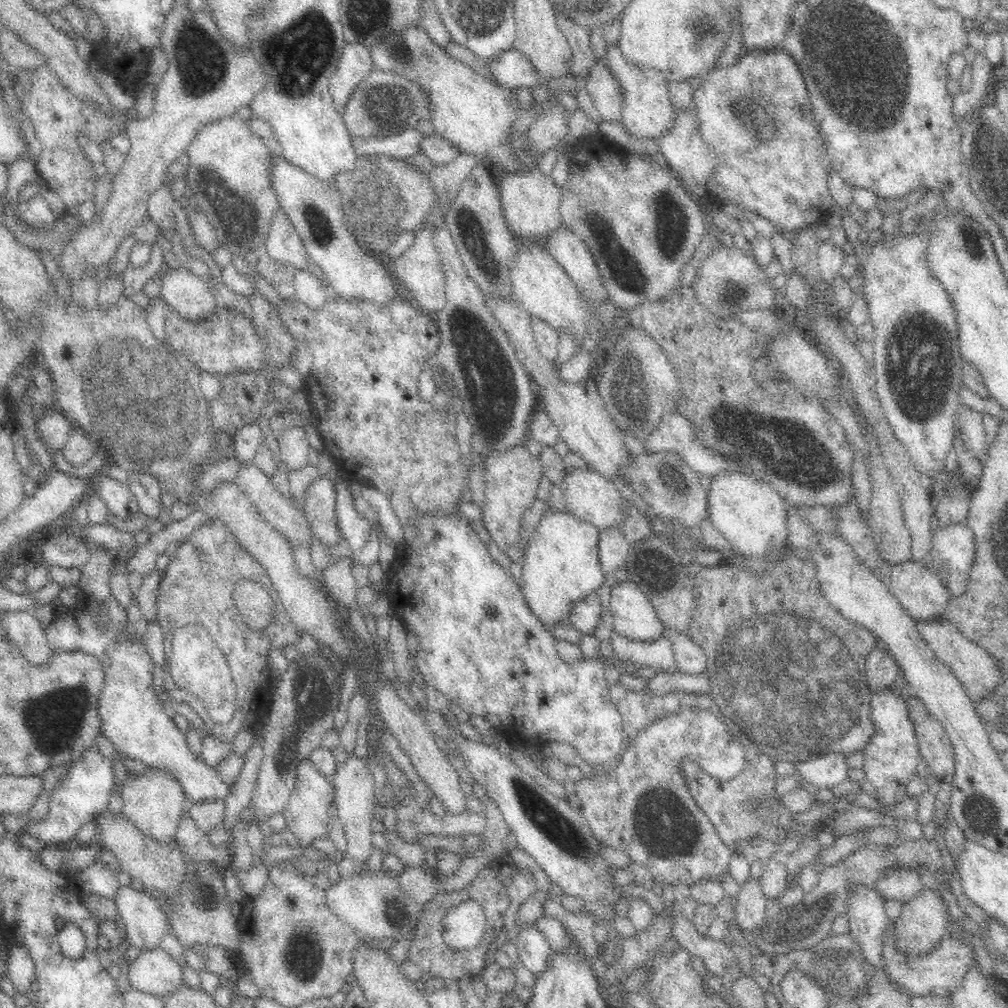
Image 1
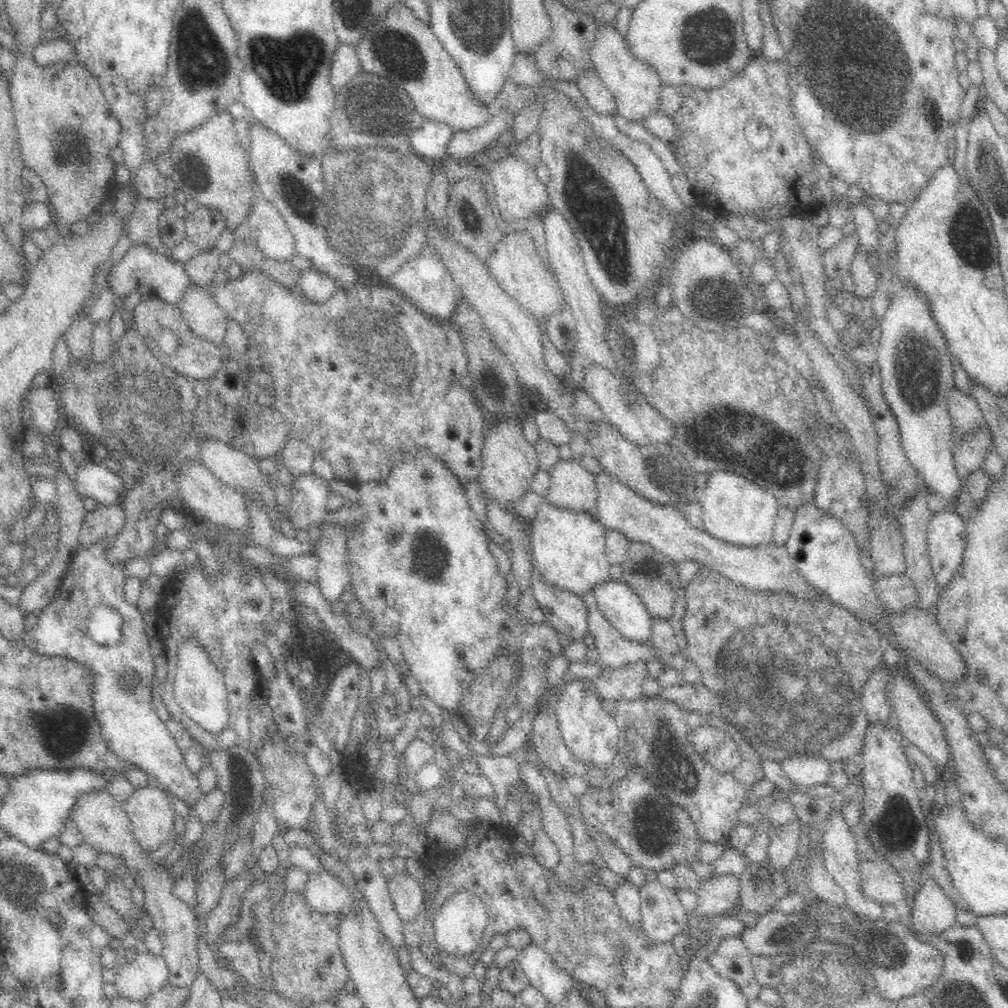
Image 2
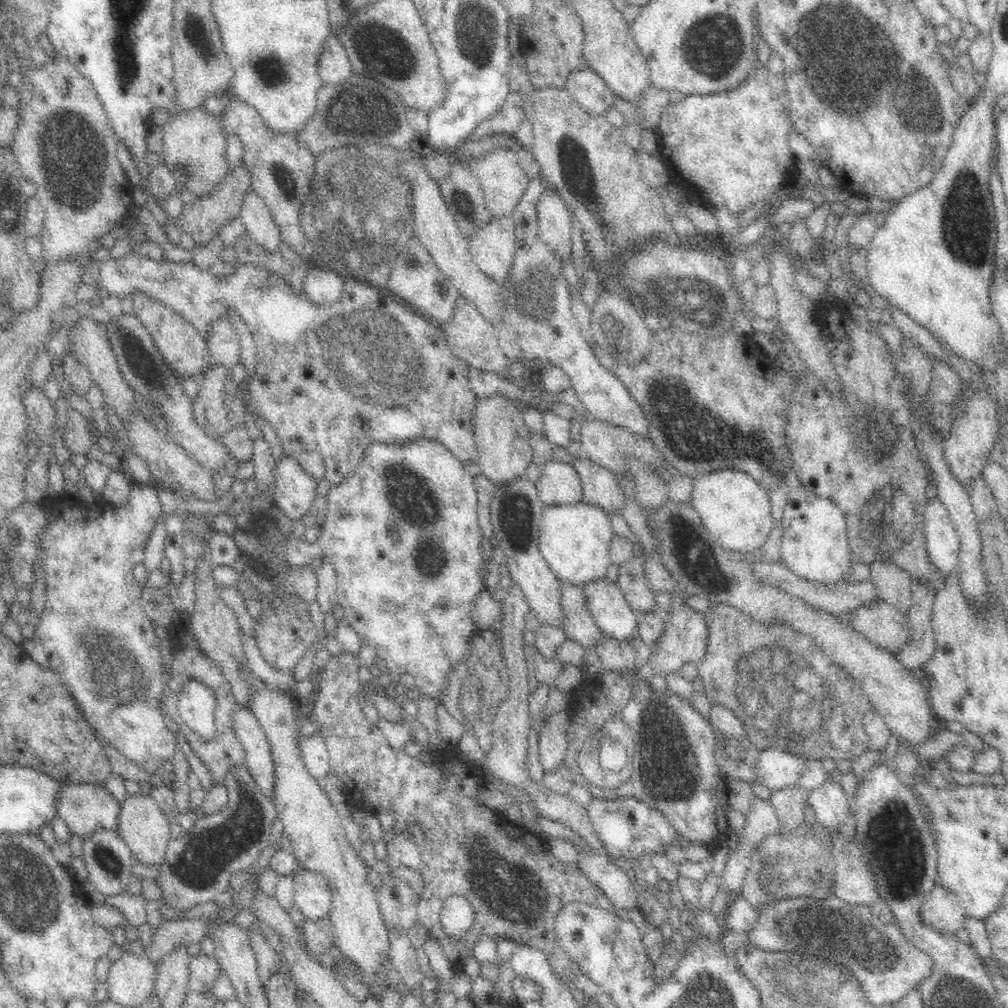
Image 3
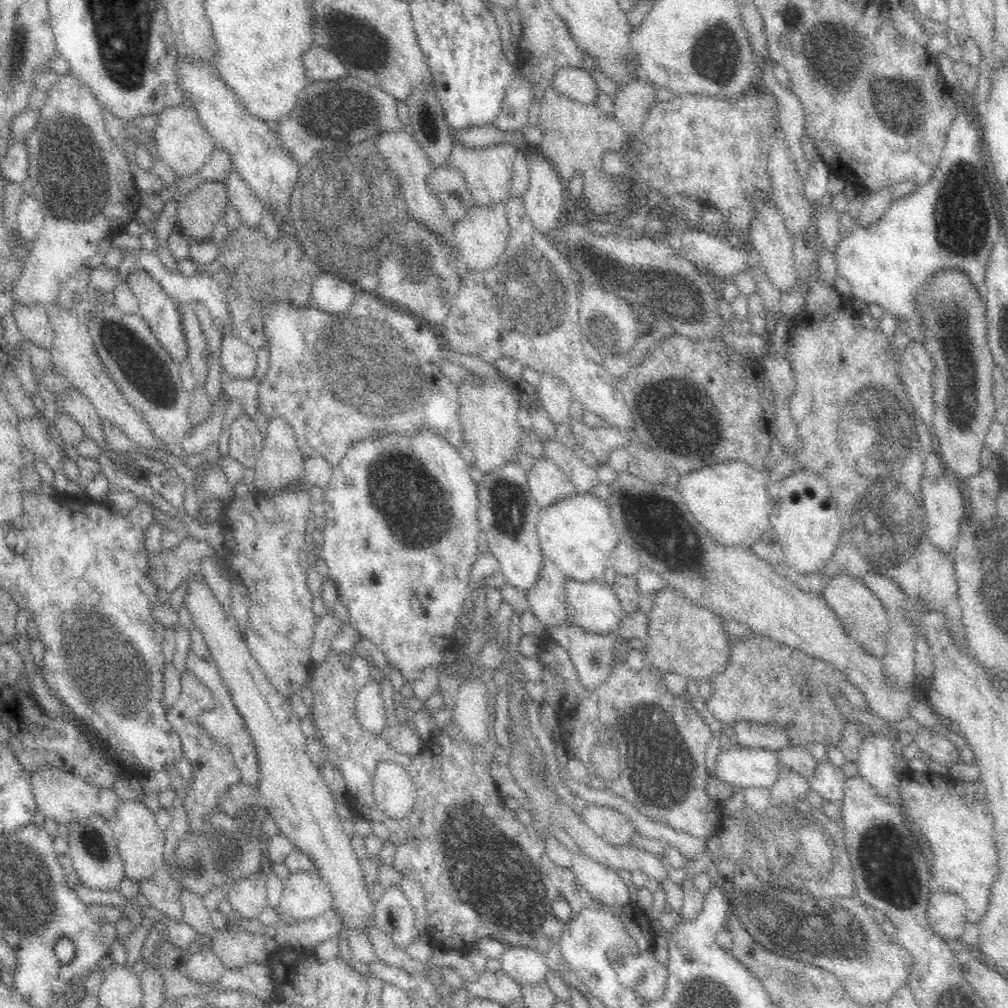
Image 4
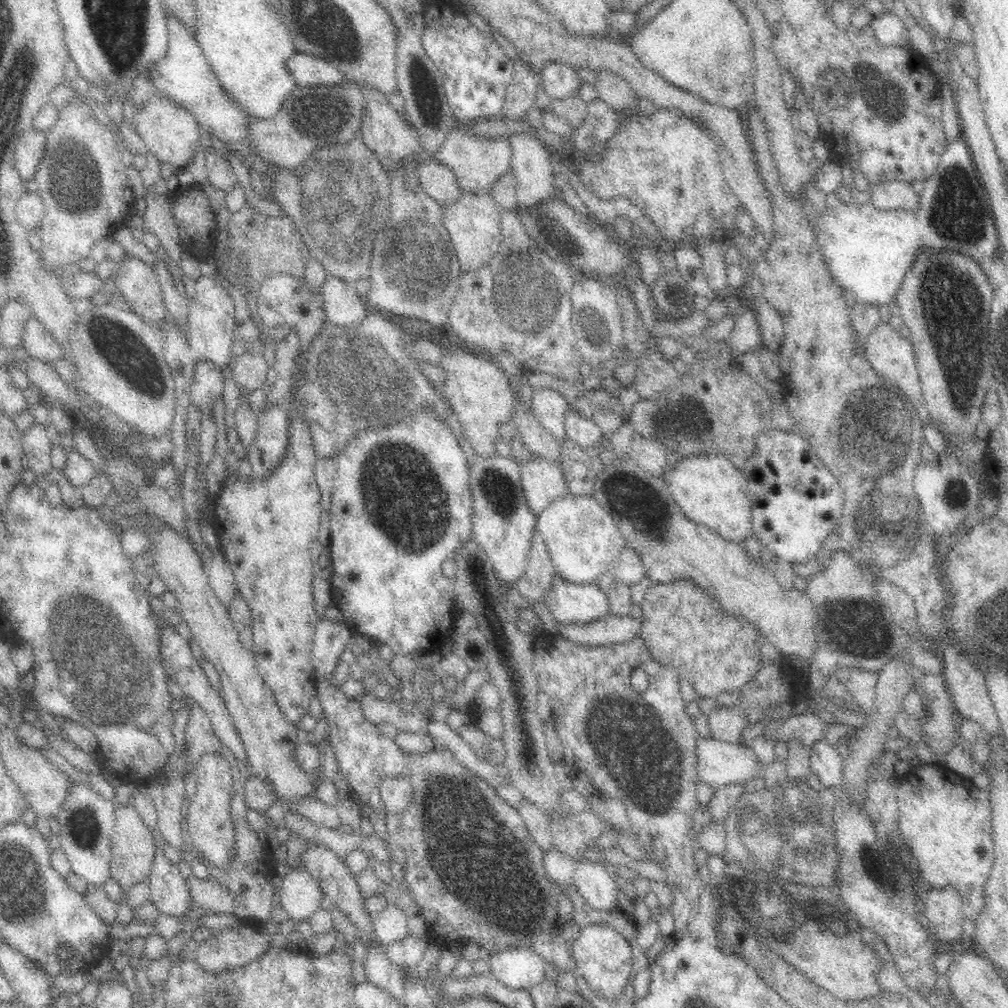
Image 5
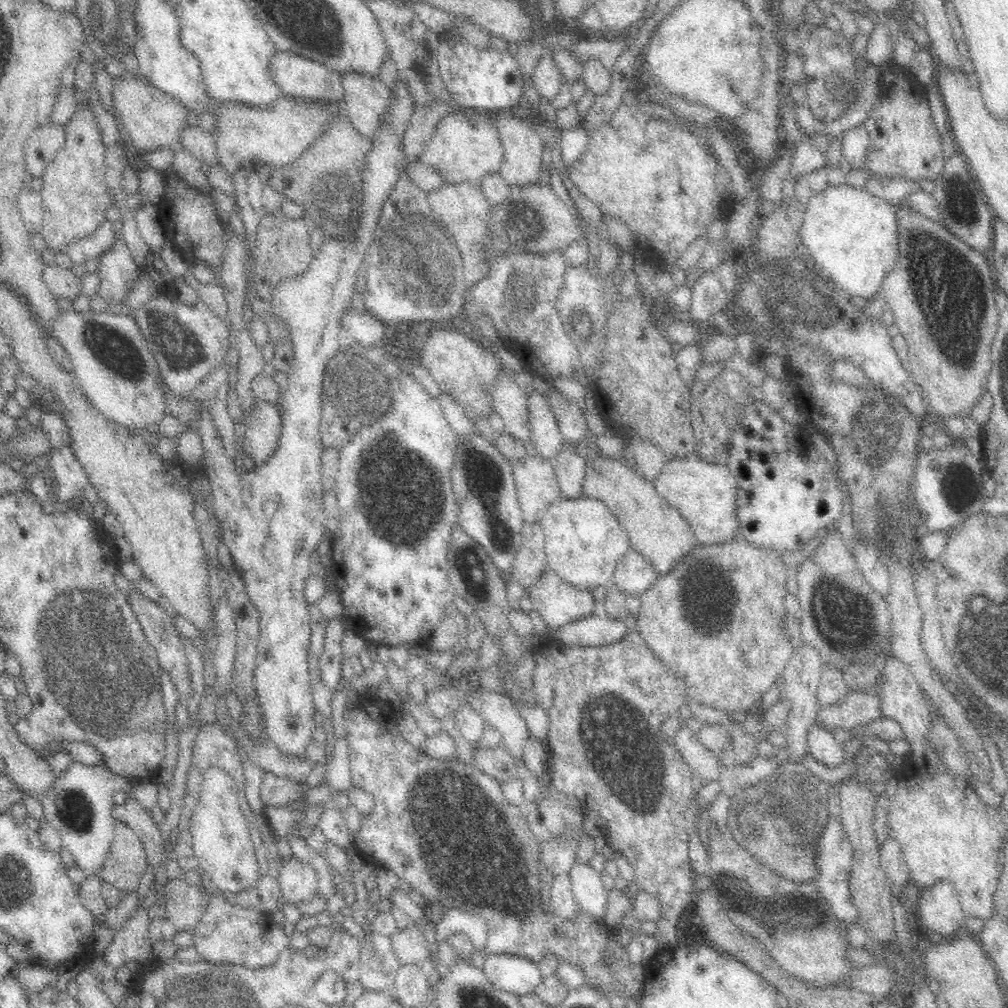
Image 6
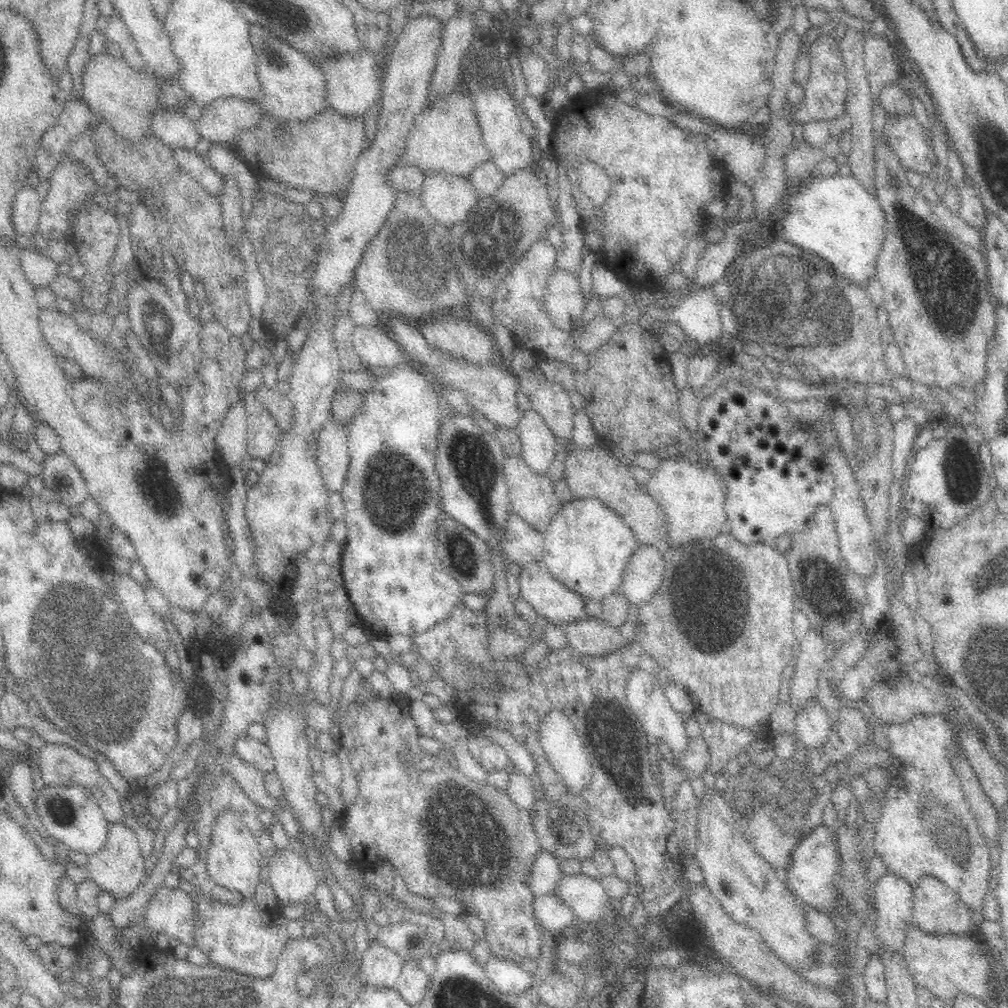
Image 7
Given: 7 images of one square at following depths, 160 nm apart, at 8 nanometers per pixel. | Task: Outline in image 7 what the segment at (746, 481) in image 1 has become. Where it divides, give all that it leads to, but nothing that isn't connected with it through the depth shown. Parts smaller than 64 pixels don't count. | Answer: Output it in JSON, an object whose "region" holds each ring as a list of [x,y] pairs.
{"region":[[[688,454],[682,458],[663,458],[650,480],[646,482],[644,493],[652,496],[666,514],[668,546],[678,548],[686,542],[712,538],[721,533],[726,521],[724,481],[712,469],[700,469]]]}

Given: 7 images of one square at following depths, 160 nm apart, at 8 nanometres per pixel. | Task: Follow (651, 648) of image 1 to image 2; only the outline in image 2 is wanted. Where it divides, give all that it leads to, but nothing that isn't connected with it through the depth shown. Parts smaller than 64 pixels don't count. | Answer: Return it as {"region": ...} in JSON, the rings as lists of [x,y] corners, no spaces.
{"region":[[[592,591],[582,592],[579,597],[586,605],[586,632],[593,638],[592,644],[598,650],[598,663],[602,668],[619,669],[639,661],[651,664],[650,649],[642,643],[624,639],[612,627],[598,609]]]}

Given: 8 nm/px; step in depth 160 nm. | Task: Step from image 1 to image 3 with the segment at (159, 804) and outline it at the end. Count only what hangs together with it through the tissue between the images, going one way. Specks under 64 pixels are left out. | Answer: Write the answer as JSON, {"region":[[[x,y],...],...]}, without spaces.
{"region":[[[148,791],[128,795],[121,802],[115,832],[127,845],[134,864],[142,864],[147,867],[160,866],[164,861],[168,842],[172,838],[170,823],[164,813],[164,808],[156,803]]]}

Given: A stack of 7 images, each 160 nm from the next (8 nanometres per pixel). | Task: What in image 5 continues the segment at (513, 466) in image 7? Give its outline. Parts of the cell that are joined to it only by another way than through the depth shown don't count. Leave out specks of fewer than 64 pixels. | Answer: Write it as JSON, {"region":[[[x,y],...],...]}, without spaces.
{"region":[[[532,458],[520,464],[520,484],[530,512],[538,514],[558,496],[567,494],[566,483],[558,462],[546,458]]]}

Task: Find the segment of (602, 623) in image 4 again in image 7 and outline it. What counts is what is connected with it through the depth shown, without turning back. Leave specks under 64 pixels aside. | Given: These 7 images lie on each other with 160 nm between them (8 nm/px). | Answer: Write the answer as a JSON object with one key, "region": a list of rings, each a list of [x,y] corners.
{"region":[[[541,560],[530,562],[530,564],[520,567],[518,582],[519,596],[547,624],[552,623],[553,625],[563,627],[567,623],[584,618],[585,600],[576,594],[576,592],[568,589],[568,587],[554,579]]]}

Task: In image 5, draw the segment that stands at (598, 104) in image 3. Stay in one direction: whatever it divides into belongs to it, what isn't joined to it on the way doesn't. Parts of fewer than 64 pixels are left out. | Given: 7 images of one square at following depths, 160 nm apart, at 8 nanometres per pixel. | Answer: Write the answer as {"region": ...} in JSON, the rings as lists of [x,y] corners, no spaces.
{"region":[[[549,62],[540,70],[540,85],[550,99],[562,100],[576,93],[582,81],[576,71],[566,63]]]}

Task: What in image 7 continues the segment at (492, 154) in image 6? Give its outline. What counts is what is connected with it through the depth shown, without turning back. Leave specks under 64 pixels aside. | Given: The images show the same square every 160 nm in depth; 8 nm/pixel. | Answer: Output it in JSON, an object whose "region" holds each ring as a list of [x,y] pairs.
{"region":[[[454,88],[448,94],[440,94],[422,106],[414,116],[408,130],[404,150],[398,154],[397,165],[412,165],[422,170],[450,170],[458,176],[468,176],[474,166],[479,166],[491,158],[489,150],[483,145],[478,129],[478,121],[472,109],[472,102],[461,88]]]}

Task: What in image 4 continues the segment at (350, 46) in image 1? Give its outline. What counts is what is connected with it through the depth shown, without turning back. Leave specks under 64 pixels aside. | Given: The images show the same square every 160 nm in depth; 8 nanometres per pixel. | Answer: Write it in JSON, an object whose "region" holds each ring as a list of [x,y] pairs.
{"region":[[[311,46],[300,59],[302,59],[302,67],[308,83],[334,81],[344,78],[347,74],[340,58],[334,55],[334,51],[326,48]]]}

